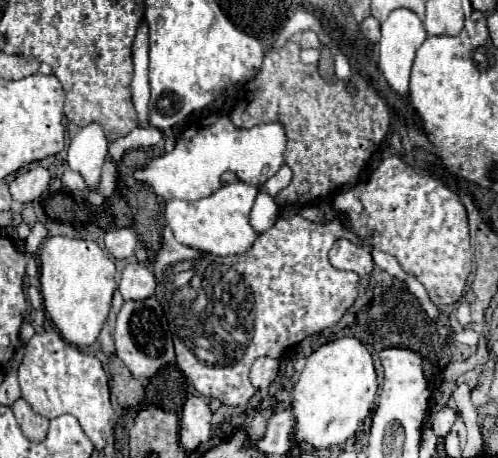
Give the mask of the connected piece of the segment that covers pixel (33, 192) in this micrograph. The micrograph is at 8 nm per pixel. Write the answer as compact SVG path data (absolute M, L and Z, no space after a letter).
M35 164L35 166L27 168L25 172L17 174L17 178L9 184L9 190L11 190L13 200L31 202L31 200L39 198L47 190L49 180L51 180L49 170L39 166L39 164Z

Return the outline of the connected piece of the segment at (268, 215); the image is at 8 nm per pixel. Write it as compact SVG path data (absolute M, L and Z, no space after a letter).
M261 192L261 194L257 196L253 208L251 208L249 224L253 226L253 230L255 230L257 234L261 234L261 232L269 230L269 228L275 224L277 218L279 218L279 206L275 204L275 200L273 200L269 194Z

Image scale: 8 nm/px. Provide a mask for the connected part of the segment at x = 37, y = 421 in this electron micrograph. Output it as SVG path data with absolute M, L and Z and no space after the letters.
M19 398L11 408L13 408L13 414L15 414L23 434L31 442L41 442L49 430L49 420L45 416L37 414L23 398Z

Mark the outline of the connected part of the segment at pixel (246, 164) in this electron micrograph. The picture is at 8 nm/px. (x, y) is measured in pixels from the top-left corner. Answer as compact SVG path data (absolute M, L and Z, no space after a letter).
M209 116L201 124L187 128L181 134L181 138L177 140L177 146L175 146L173 152L163 154L159 158L153 158L143 170L135 172L135 178L139 182L149 184L155 190L155 194L161 196L163 200L173 200L173 198L201 200L201 198L205 198L211 192L215 192L215 190L221 188L221 174L227 172L227 170L235 172L241 182L261 186L265 180L273 176L283 166L285 142L287 142L285 130L277 122L255 126L255 128L249 128L249 130L241 130L241 128L235 128L227 116Z

